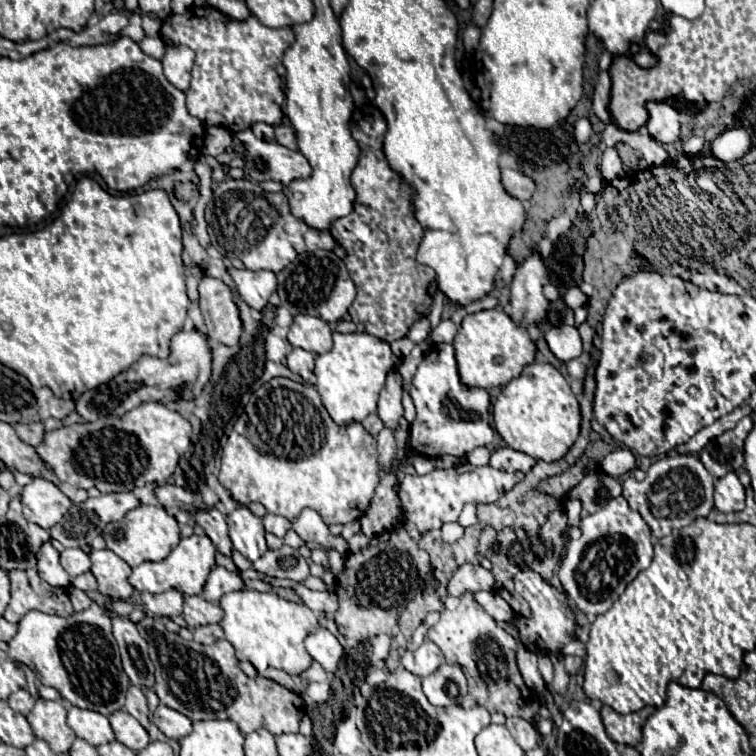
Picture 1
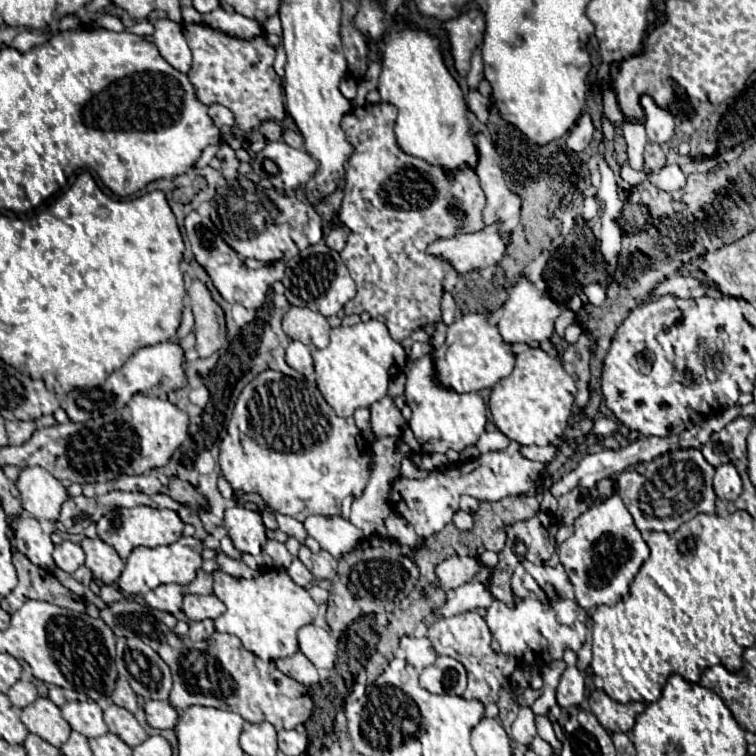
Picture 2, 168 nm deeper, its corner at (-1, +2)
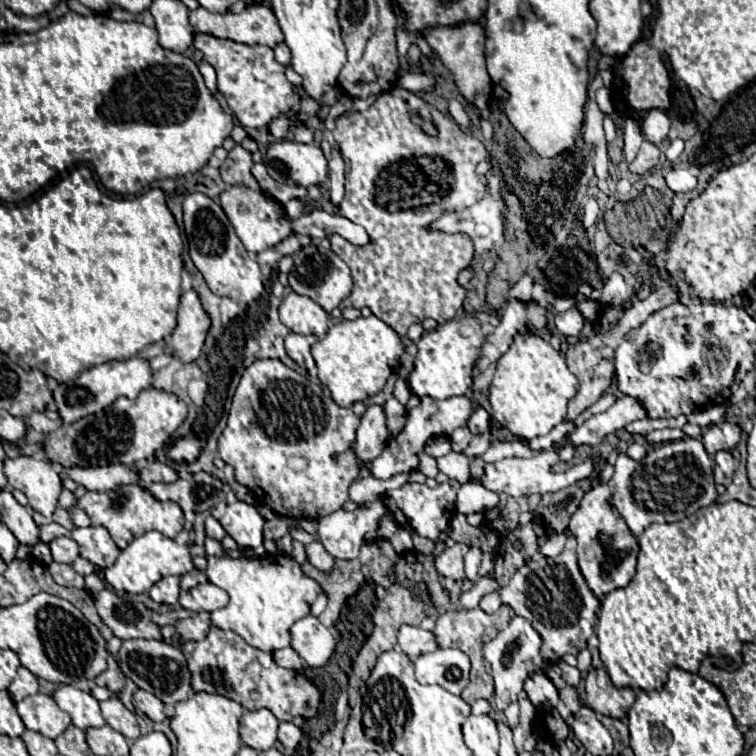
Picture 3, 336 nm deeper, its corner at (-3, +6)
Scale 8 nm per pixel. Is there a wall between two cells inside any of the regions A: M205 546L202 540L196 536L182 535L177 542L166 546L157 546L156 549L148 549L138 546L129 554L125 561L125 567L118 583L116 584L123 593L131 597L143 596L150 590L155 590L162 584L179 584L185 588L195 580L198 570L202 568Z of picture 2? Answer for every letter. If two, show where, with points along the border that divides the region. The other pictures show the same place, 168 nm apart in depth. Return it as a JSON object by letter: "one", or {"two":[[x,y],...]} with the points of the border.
{"A":"one"}

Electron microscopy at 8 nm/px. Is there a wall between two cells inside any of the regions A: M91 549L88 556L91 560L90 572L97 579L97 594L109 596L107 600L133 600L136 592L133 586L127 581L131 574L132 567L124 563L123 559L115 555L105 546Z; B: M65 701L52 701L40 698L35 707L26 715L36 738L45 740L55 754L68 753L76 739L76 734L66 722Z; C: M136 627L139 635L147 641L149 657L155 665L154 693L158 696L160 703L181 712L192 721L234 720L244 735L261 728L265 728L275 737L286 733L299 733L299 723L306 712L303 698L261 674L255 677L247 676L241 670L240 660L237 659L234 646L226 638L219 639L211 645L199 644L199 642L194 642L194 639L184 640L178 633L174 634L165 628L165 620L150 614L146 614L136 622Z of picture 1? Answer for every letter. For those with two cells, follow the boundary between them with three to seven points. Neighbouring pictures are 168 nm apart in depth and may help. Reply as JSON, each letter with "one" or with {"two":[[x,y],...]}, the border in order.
{"A":"one","B":"one","C":"one"}

